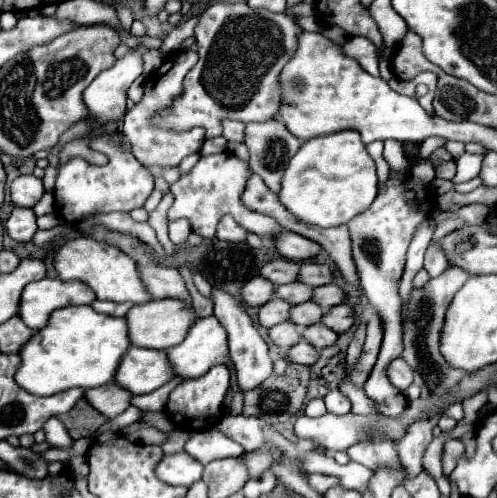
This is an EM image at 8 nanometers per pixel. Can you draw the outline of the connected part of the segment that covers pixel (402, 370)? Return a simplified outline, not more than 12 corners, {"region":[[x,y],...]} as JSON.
{"region":[[395,358],[387,376],[397,390],[413,384],[413,370]]}

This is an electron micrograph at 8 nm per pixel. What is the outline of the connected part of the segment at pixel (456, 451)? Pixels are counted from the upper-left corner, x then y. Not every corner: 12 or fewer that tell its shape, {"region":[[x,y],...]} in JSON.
{"region":[[459,440],[445,444],[443,472],[451,474],[465,448]]}

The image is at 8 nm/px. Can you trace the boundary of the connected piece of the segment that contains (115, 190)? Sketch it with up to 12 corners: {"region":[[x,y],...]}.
{"region":[[119,130],[91,138],[109,162],[57,168],[63,222],[143,208],[153,176]]}

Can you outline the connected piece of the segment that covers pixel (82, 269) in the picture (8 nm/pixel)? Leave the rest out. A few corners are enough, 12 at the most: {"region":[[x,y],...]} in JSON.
{"region":[[75,238],[55,252],[61,280],[97,300],[151,300],[137,262],[117,246]]}

